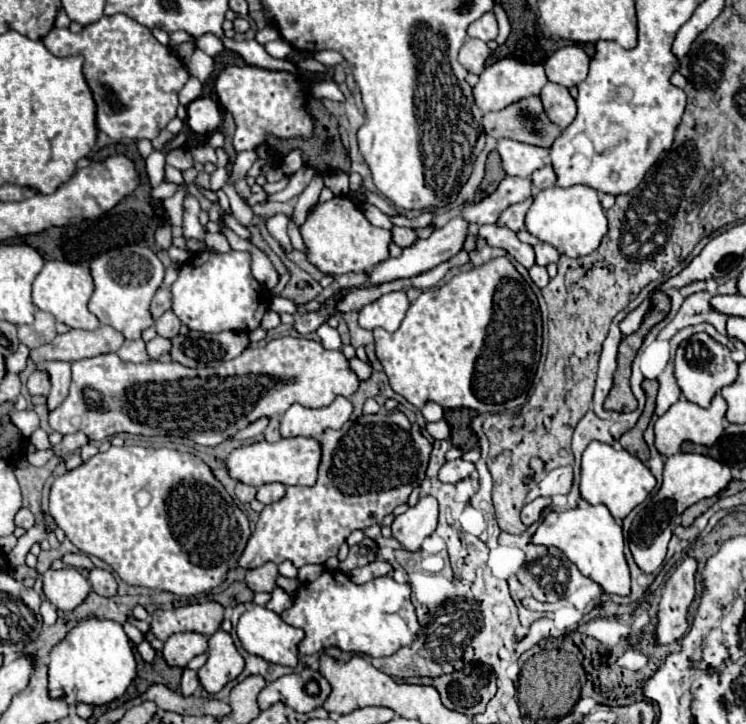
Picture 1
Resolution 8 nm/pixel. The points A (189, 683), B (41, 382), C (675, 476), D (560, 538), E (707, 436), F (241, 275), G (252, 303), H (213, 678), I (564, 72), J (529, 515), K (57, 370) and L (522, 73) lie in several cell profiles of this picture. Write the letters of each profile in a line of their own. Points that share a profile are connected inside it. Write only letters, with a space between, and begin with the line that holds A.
A
B
C
D
E
F G
H
I
J
K
L

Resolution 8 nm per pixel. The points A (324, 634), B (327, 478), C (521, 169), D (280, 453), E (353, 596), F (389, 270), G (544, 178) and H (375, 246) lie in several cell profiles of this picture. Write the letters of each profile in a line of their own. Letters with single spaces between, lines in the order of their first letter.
A E
B
C
D
F
G
H

